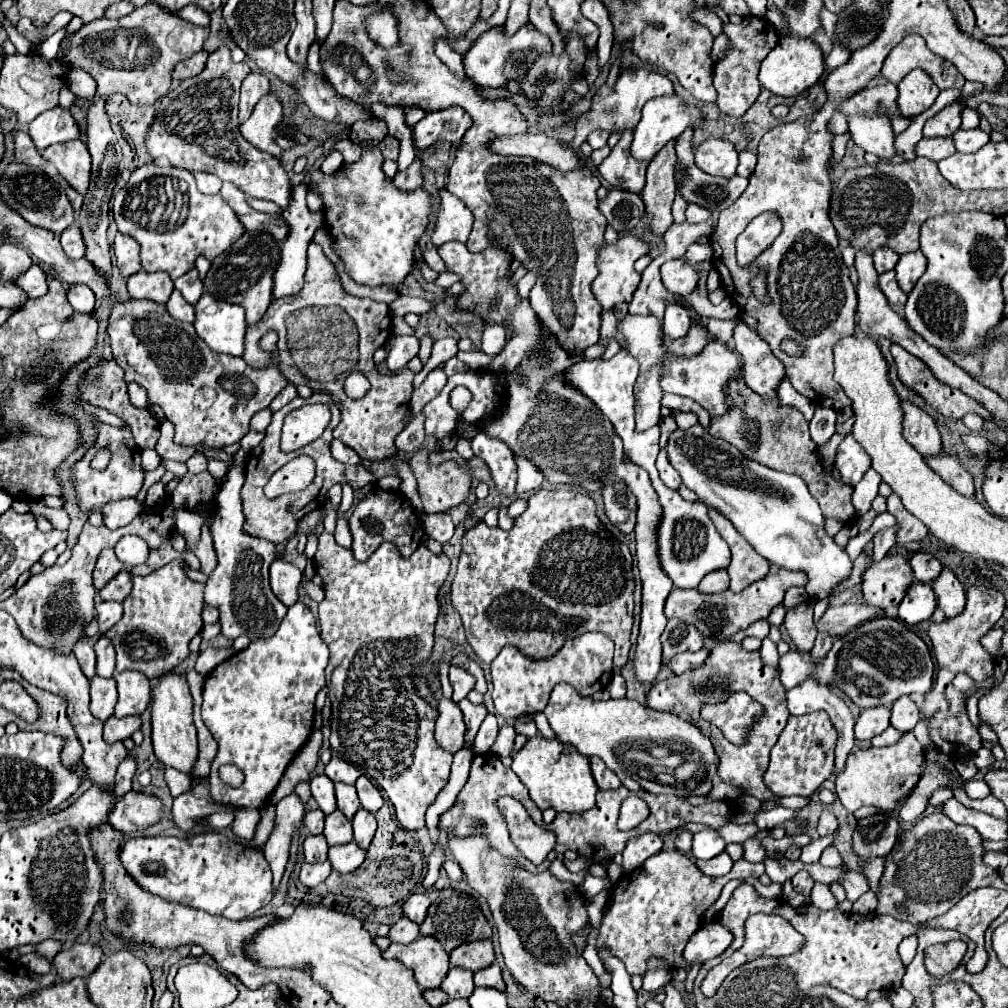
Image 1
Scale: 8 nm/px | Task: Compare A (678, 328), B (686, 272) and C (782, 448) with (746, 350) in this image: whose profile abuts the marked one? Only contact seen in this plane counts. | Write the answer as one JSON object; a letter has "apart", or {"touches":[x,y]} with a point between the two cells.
{"A":"apart","B":"apart","C":{"touches":[754,391]}}

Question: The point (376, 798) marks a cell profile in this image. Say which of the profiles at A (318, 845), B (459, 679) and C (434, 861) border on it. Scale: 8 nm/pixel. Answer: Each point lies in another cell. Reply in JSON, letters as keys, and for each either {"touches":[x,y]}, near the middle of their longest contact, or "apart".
{"A":"apart","B":"apart","C":"apart"}

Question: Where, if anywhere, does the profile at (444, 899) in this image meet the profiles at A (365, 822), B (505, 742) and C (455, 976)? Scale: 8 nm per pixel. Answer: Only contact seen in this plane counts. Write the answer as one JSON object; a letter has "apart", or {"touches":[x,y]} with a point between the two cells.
{"A":"apart","B":"apart","C":"apart"}

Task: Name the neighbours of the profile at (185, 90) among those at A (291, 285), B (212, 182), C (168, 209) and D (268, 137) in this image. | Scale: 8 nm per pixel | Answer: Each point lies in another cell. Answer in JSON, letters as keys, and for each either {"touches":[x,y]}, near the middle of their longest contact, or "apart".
{"A":{"touches":[290,199]},"B":{"touches":[211,173]},"C":{"touches":[173,165]},"D":{"touches":[253,145]}}

